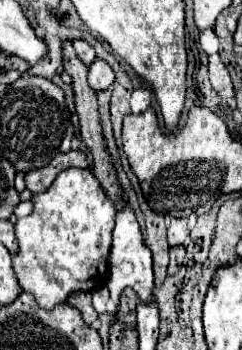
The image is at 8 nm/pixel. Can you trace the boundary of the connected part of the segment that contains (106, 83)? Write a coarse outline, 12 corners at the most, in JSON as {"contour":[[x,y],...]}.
{"contour":[[94,59],[88,81],[94,91],[114,83],[114,71],[104,59]]}

